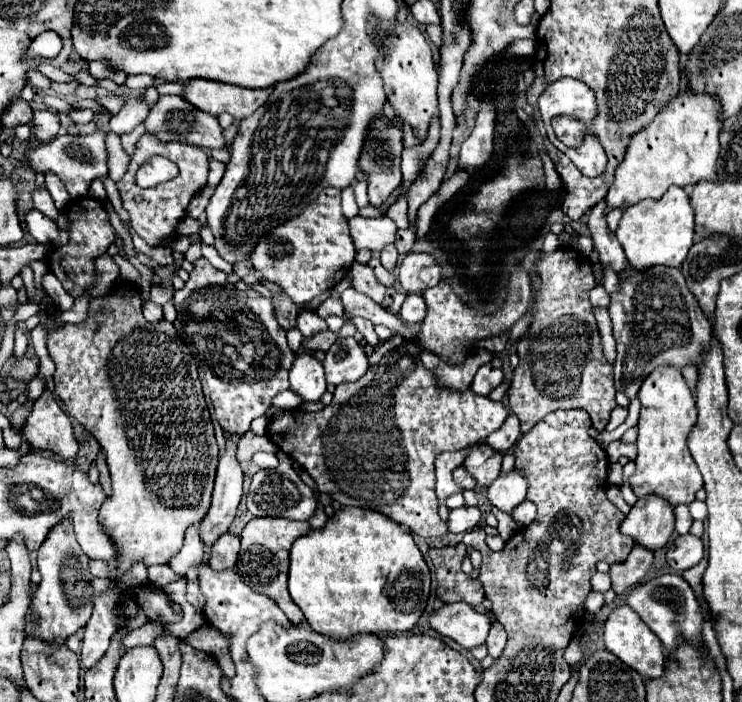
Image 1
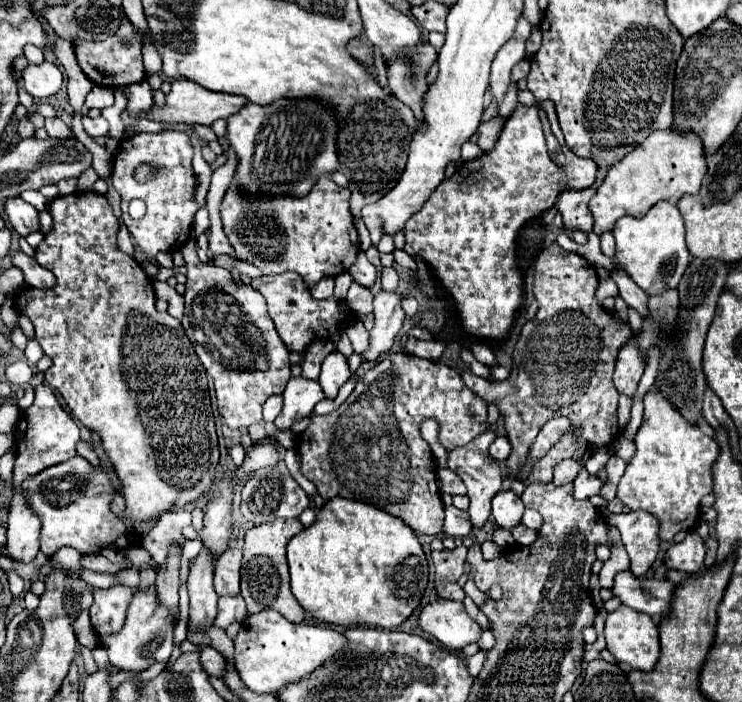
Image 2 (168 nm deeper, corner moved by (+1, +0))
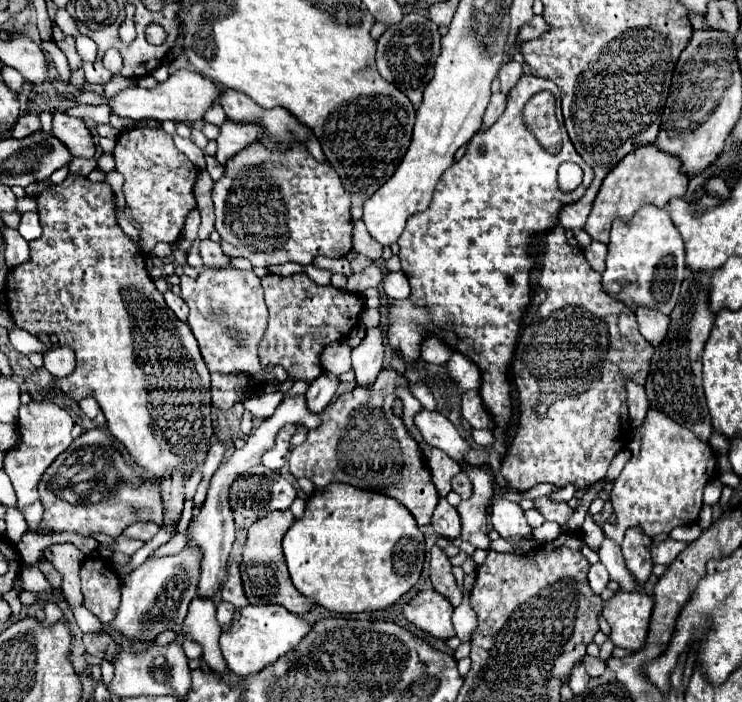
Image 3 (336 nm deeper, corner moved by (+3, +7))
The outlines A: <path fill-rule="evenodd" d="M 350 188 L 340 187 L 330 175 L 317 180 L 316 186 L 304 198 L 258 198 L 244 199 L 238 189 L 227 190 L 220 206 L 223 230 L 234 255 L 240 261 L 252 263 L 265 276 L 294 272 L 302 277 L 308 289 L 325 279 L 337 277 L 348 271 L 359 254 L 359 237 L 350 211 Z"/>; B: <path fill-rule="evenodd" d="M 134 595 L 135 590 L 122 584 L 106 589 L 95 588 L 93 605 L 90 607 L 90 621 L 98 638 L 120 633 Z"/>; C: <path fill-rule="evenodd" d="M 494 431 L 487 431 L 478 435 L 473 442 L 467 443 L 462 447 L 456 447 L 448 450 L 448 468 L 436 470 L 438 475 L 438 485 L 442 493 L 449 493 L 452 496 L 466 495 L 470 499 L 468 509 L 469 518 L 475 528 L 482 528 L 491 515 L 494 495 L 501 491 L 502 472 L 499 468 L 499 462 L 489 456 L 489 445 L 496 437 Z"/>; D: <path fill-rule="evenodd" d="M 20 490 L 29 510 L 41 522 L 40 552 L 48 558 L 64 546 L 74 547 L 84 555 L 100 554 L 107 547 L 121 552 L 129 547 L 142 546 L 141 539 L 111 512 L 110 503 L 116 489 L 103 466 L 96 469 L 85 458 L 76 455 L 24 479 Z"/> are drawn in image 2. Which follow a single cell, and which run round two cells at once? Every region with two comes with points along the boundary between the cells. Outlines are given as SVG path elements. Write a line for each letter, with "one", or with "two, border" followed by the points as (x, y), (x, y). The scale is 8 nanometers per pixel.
A: one
B: one
C: two, border (447, 468), (450, 468), (460, 478), (466, 487), (467, 493)
D: one

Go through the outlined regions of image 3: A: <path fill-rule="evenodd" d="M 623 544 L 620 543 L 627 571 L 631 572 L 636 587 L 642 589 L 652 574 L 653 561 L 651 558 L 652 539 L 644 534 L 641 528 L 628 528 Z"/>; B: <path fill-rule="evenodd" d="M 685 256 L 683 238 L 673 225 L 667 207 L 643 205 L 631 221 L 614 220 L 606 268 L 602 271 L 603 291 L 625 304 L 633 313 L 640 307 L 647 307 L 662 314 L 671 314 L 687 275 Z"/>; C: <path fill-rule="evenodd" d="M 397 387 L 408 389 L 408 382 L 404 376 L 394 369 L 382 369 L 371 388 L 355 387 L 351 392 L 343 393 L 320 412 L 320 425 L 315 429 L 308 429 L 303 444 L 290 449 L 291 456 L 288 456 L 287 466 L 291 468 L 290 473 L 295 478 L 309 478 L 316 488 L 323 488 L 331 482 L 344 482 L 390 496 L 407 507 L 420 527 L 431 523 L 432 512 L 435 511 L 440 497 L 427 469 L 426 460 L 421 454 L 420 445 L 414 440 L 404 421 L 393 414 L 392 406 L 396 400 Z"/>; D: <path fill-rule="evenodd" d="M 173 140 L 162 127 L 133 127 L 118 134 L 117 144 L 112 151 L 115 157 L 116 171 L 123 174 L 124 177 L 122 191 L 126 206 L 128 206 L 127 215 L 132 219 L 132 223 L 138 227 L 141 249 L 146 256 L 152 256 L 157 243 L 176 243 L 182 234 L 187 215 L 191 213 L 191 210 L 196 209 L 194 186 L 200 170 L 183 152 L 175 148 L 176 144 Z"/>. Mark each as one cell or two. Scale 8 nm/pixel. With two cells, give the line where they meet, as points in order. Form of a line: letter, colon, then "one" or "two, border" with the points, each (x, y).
A: one
B: one
C: one
D: one

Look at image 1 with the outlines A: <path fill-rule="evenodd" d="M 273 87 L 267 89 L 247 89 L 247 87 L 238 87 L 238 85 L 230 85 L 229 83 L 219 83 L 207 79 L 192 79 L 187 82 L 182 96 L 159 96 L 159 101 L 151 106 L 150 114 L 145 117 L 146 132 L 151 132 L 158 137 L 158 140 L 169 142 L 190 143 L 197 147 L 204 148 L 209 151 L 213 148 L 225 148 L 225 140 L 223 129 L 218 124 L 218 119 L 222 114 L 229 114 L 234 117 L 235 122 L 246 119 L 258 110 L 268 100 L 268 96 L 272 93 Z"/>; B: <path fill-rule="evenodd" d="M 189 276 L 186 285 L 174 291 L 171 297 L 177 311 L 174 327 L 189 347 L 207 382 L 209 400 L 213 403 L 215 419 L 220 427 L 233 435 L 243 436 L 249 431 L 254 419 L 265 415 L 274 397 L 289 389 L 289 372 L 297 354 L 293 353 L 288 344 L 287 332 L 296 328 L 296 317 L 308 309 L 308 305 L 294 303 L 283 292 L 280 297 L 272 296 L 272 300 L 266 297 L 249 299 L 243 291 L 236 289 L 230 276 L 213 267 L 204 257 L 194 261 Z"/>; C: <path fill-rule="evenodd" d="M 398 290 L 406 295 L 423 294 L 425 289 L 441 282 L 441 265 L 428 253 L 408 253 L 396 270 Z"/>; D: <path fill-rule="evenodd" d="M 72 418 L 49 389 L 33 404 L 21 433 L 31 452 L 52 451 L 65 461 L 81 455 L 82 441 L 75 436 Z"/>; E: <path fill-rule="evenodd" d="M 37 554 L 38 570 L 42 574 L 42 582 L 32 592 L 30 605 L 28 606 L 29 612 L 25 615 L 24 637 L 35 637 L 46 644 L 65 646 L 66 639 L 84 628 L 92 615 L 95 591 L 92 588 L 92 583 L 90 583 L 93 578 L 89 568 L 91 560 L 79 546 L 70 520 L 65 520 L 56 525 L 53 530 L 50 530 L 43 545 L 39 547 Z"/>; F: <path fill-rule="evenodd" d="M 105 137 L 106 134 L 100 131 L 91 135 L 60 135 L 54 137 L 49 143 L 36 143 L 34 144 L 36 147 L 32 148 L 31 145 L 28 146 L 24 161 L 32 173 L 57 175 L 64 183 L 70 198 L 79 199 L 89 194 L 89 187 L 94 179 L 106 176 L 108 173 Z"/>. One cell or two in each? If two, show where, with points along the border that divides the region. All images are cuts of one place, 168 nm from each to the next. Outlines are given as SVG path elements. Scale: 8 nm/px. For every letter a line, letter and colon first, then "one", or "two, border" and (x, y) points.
A: two, border (181, 98), (199, 109), (216, 118)
B: two, border (271, 300), (274, 318), (286, 332)
C: one
D: one
E: one
F: one

